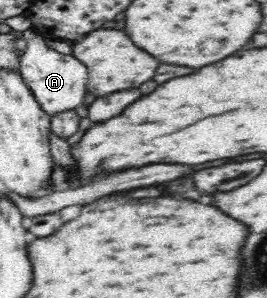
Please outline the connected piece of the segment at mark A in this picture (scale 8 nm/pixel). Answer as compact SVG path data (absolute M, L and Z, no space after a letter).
M33 29L23 32L26 40L25 51L20 55L20 66L23 81L31 89L41 109L47 114L55 115L61 111L76 109L84 103L88 82L87 66L73 54L59 53L47 45L45 38L36 34Z

